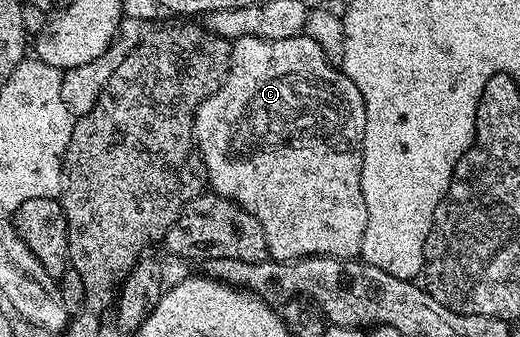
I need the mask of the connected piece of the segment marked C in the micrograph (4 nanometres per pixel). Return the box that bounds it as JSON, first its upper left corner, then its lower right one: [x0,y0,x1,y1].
[193,33,367,263]

